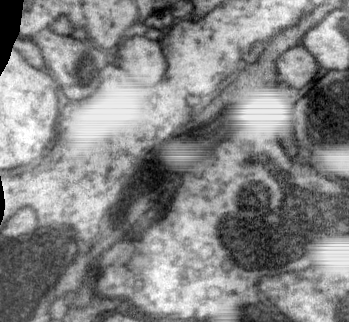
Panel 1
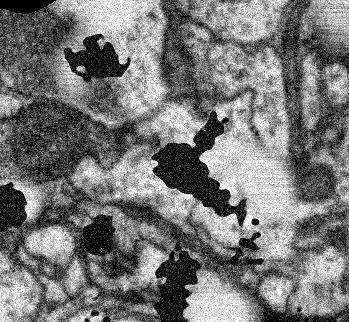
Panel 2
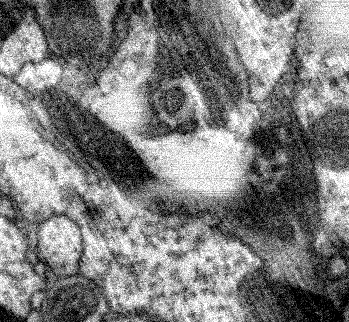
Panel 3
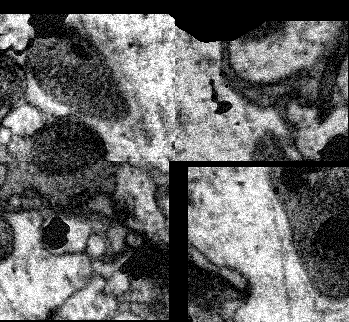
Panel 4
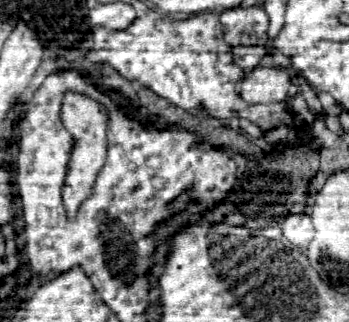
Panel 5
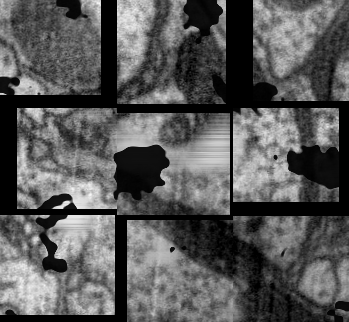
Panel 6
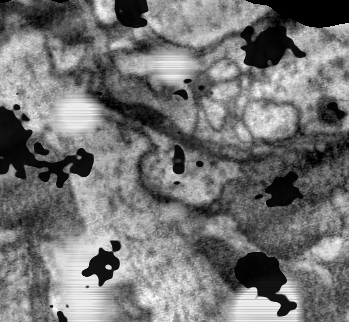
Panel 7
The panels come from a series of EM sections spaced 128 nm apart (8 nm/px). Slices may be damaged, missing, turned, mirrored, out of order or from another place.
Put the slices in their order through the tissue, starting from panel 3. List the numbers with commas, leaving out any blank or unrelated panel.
3, 1, 6, 5, 2, 7, 4

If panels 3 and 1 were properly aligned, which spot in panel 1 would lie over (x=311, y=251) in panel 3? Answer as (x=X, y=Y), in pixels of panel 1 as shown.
(x=90, y=305)

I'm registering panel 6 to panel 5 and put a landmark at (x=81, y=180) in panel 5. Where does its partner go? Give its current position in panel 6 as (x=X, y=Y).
(x=246, y=145)

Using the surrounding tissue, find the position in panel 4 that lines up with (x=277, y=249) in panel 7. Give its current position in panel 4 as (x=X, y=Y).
(x=78, y=126)

